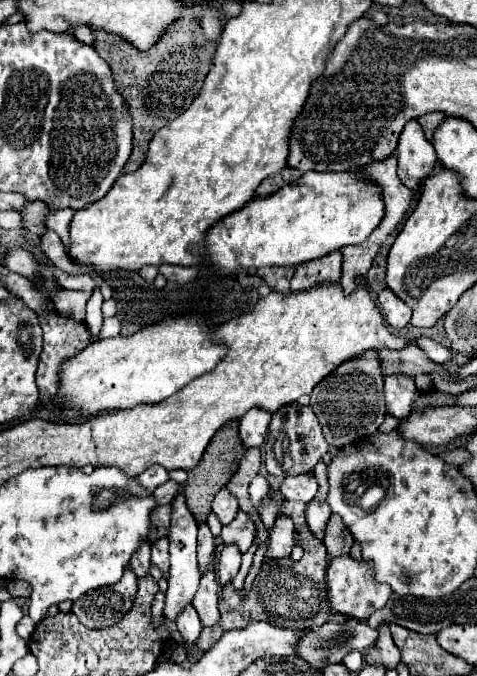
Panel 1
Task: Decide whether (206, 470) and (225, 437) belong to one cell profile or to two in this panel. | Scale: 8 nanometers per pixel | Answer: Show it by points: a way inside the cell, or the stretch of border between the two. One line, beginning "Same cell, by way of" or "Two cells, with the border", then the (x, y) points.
Same cell, by way of (216, 454)

